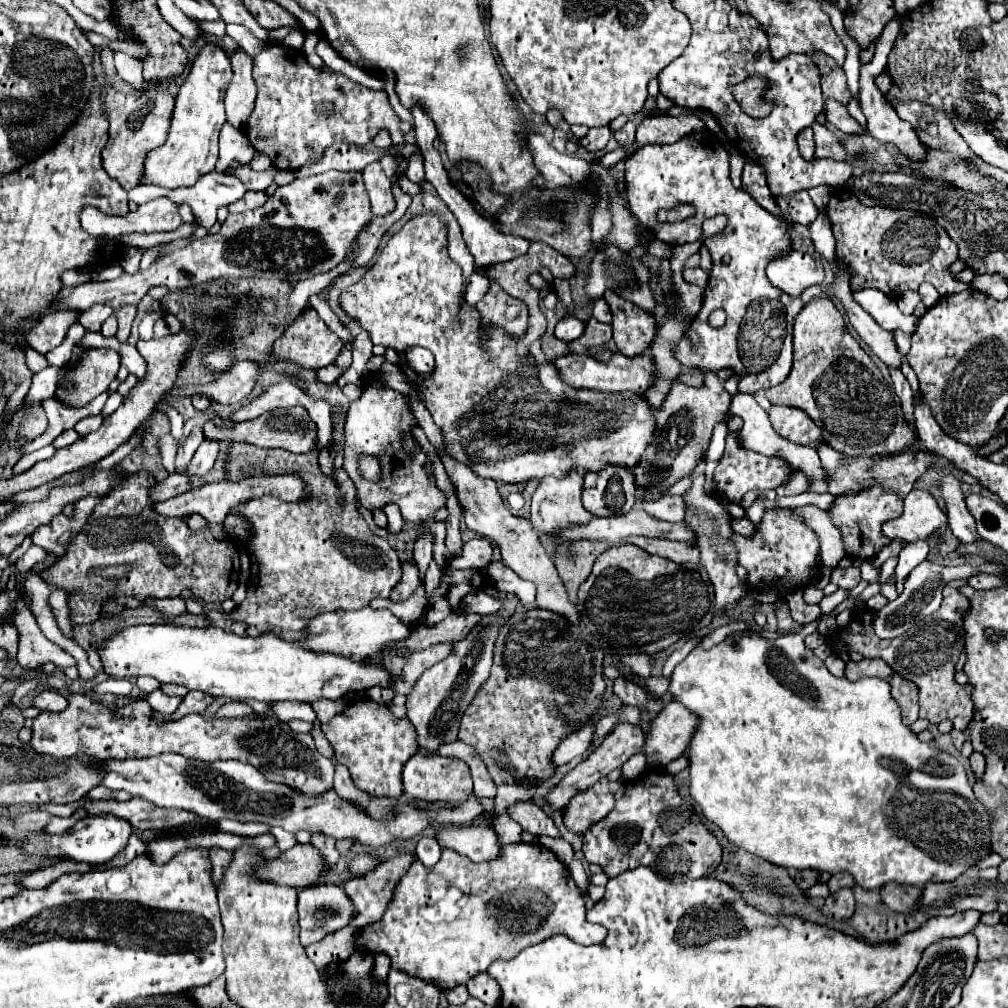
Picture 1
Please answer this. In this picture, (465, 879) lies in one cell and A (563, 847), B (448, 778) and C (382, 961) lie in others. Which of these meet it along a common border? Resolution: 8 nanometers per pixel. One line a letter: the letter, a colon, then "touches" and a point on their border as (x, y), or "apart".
A: touches (552, 851)
B: apart
C: touches (387, 955)

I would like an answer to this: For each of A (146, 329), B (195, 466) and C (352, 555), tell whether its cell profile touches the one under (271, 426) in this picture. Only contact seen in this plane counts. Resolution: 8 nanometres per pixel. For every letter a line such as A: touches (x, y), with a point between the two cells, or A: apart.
A: apart
B: touches (211, 440)
C: touches (275, 447)

